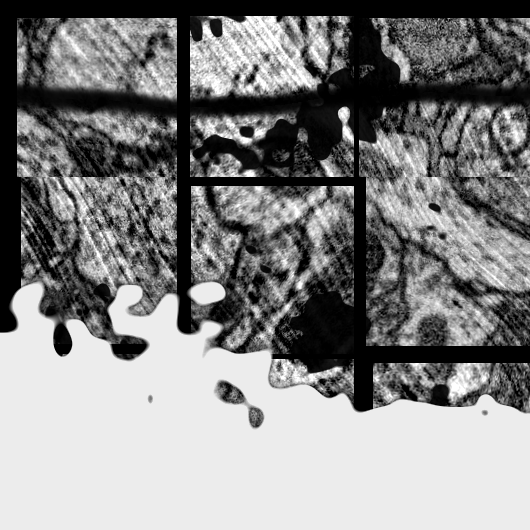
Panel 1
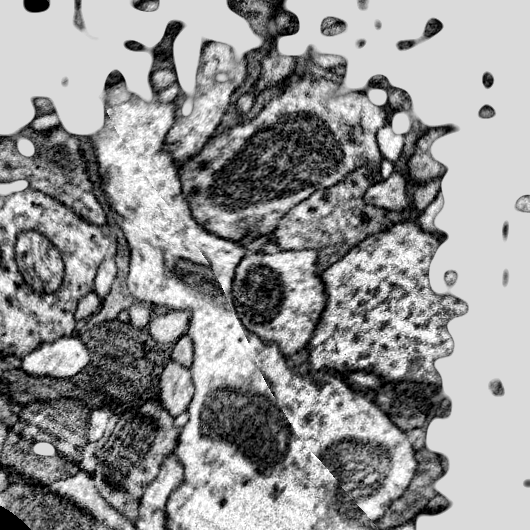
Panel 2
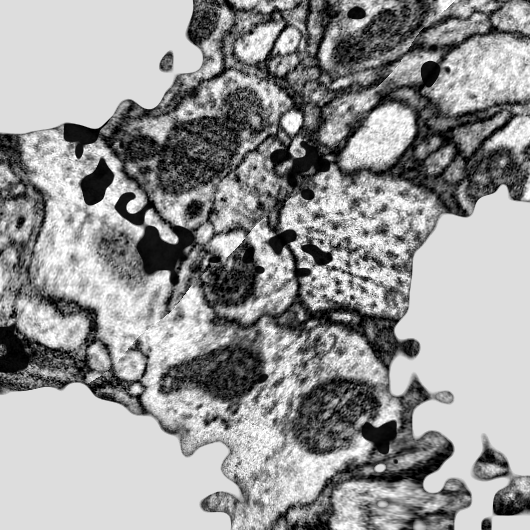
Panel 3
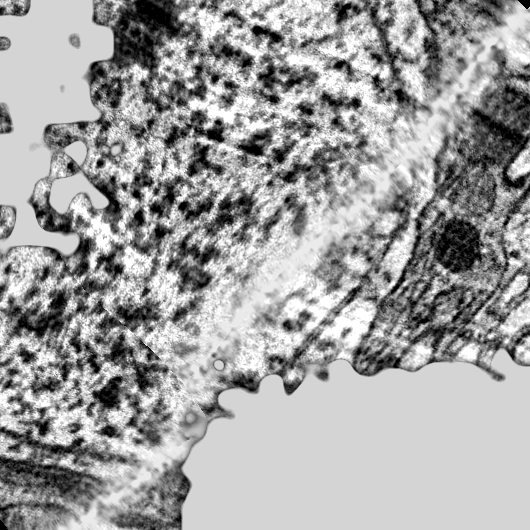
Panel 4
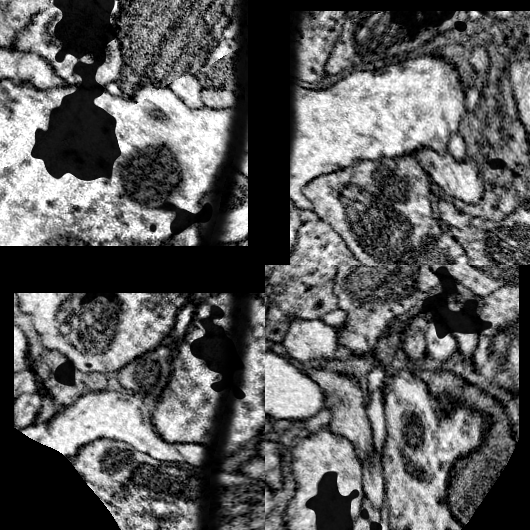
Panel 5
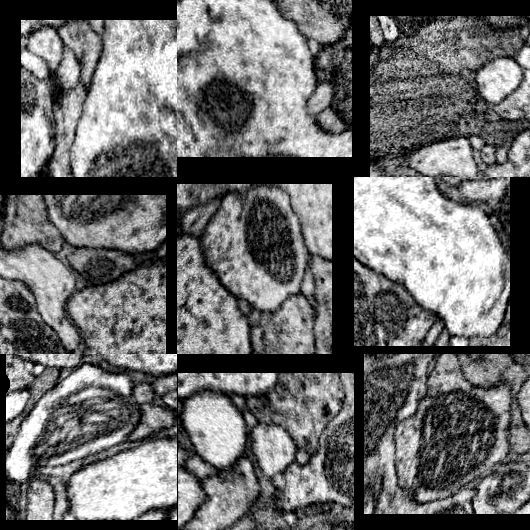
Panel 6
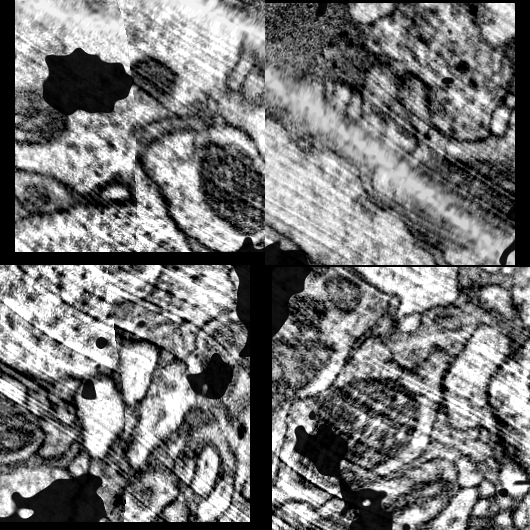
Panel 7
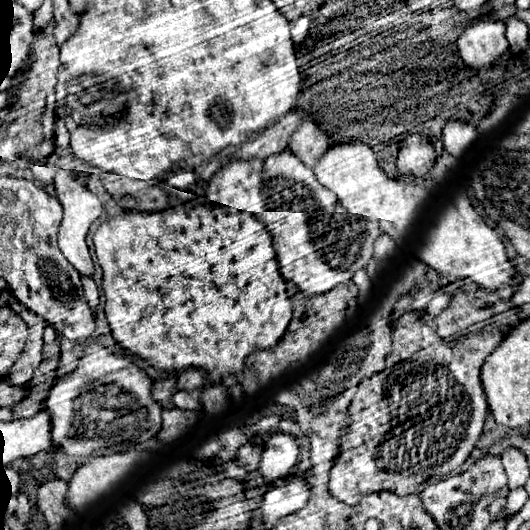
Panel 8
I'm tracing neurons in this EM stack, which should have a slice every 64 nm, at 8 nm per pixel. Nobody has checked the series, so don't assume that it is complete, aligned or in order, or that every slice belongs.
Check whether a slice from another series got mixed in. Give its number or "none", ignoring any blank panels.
4

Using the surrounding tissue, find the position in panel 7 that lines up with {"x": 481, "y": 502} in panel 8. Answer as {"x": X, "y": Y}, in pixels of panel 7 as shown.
{"x": 420, "y": 500}

